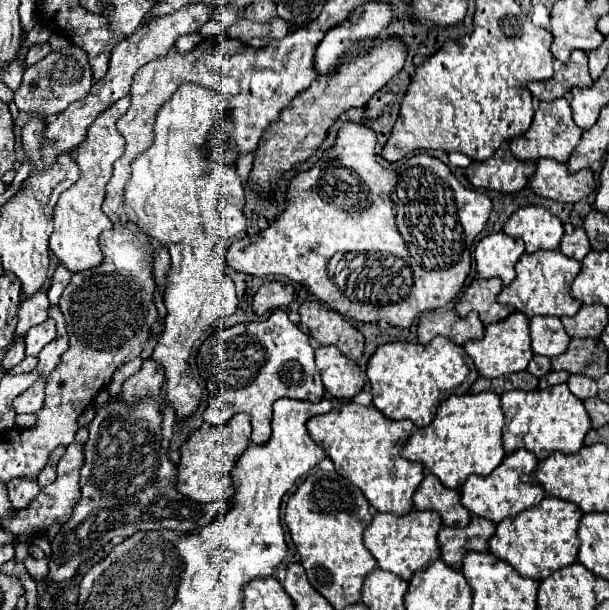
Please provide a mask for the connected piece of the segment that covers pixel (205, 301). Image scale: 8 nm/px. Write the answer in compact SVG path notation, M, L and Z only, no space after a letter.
M186 84L176 90L174 98L162 106L154 124L154 144L140 154L138 160L132 162L132 178L126 186L126 214L130 224L138 226L140 234L156 238L162 246L168 248L170 254L170 272L166 274L166 290L164 304L168 314L164 318L164 332L152 352L152 358L160 364L166 378L166 404L174 410L178 420L192 416L200 406L200 386L197 379L191 375L188 363L194 342L216 322L236 312L236 288L226 270L226 254L236 234L244 232L248 220L244 216L244 188L236 176L234 166L222 168L206 160L204 142L208 140L210 130L214 130L214 122L218 122L226 114L226 102L214 94L214 90L206 90L202 86Z

